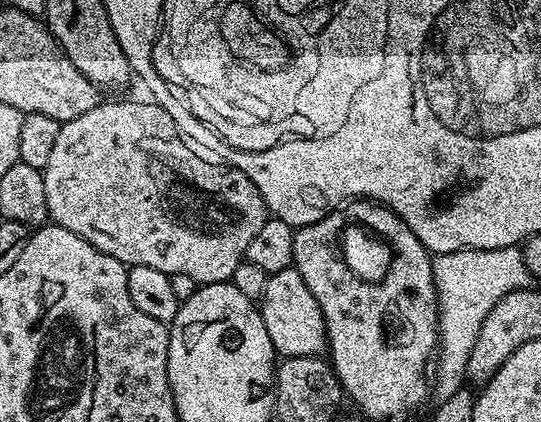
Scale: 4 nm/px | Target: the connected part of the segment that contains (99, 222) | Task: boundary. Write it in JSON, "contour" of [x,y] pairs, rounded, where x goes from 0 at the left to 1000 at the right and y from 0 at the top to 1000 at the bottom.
{"contour":[[[185,239],[150,277],[111,299],[91,391],[76,400],[92,526],[157,562],[165,581],[237,633],[275,628],[314,654],[349,647],[372,675],[421,668],[438,628],[453,621],[468,559],[497,517],[490,476],[453,410],[377,372],[342,336],[305,258],[283,239],[270,242]]]}

